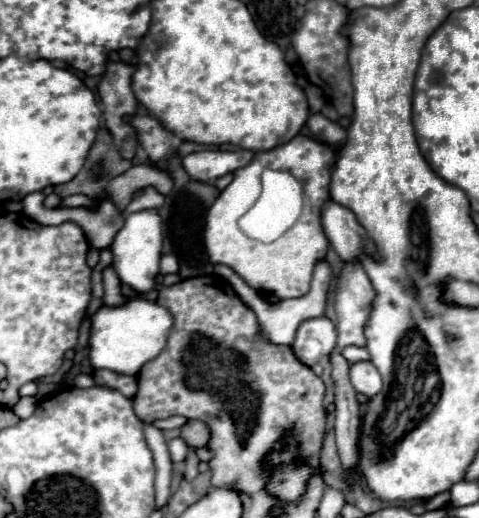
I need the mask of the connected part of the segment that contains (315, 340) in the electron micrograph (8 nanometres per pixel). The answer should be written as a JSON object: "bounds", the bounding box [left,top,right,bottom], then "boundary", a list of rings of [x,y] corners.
{"bounds":[292,317,336,367],"boundary":[[[318,317],[304,321],[296,333],[296,341],[292,345],[296,357],[314,367],[322,359],[330,357],[336,347],[336,329],[328,317]]]}

